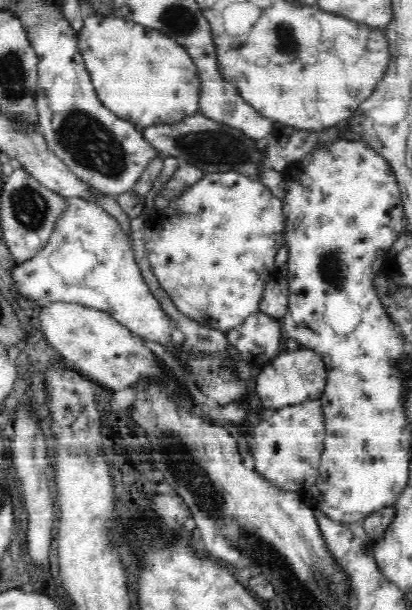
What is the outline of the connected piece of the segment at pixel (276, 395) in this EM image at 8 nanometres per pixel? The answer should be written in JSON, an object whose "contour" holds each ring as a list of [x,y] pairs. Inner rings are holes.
{"contour":[[[295,348],[281,353],[260,372],[256,377],[256,392],[263,411],[271,412],[289,405],[320,400],[327,379],[327,365],[322,356],[309,349]]]}

